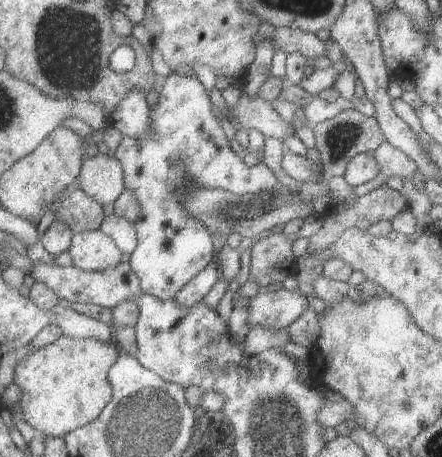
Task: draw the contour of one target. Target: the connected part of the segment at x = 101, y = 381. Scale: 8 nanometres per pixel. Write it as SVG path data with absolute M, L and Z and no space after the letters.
M64 335L58 342L38 349L17 370L16 384L23 390L20 403L25 420L48 438L66 438L72 431L98 421L114 398L114 384L111 383L110 373L121 358L122 349L117 341L103 341L97 338L79 339Z

